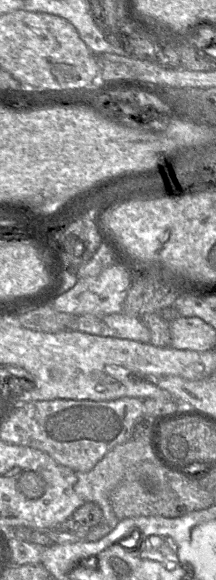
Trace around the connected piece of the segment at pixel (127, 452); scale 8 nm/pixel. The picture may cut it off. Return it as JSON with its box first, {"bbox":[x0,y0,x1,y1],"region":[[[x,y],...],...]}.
{"bbox":[74,436,160,526],"region":[[[148,436],[148,438],[132,438],[111,449],[91,470],[77,472],[77,482],[74,485],[74,491],[84,502],[96,503],[102,509],[103,521],[100,523],[115,526],[119,519],[115,516],[110,504],[110,493],[122,480],[127,468],[140,461],[154,459],[160,461],[154,448],[152,436]]]}

